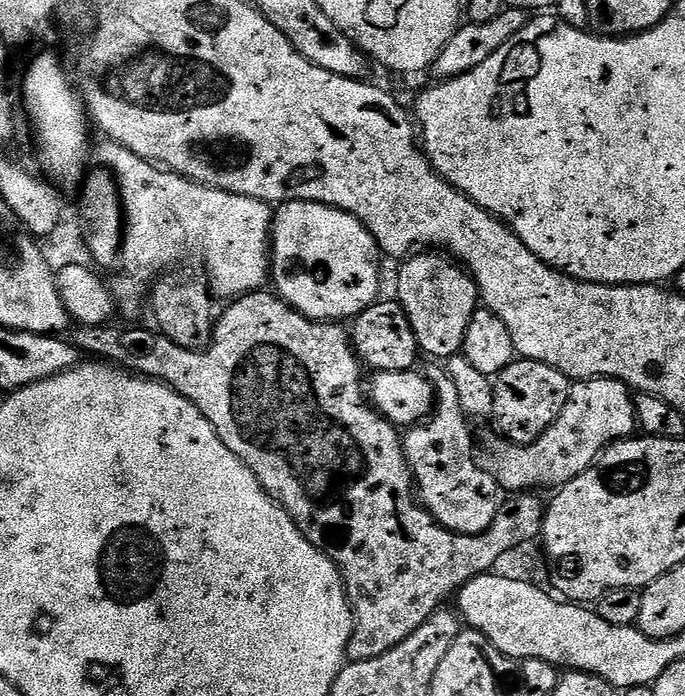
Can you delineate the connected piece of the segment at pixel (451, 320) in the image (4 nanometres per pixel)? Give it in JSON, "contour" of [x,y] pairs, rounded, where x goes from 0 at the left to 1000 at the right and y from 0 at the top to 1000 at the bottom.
{"contour":[[[636,359],[597,366],[585,379],[590,381],[578,397],[575,425],[593,445],[593,457],[607,481],[609,501],[618,510],[620,506],[642,517],[664,506],[667,510],[677,497],[680,468],[686,468],[686,457],[702,435],[689,395],[661,369]]]}

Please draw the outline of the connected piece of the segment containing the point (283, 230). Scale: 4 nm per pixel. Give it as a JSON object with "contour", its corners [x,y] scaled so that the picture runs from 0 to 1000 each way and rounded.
{"contour":[[[419,287],[401,300],[394,402],[403,407],[403,424],[447,457],[508,463],[549,435],[556,424],[555,374],[555,355],[517,307],[445,287]]]}

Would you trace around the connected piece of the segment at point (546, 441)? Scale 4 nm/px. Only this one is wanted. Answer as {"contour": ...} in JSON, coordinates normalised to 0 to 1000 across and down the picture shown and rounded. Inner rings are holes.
{"contour":[[[872,540],[839,547],[829,559],[829,576],[820,595],[778,638],[743,638],[726,631],[718,644],[715,677],[737,708],[752,710],[788,701],[816,704],[844,681],[855,677],[877,649],[901,632],[921,628],[930,619],[924,565],[908,546]]]}

